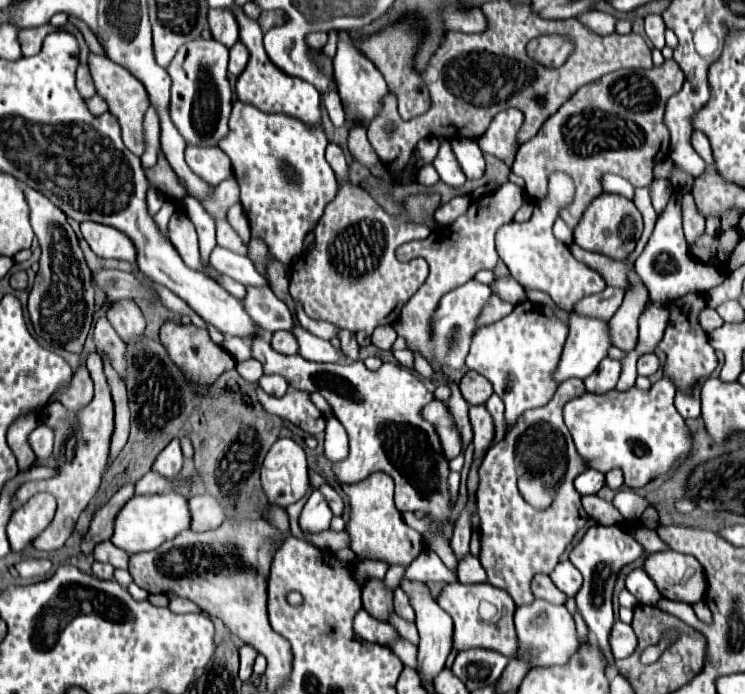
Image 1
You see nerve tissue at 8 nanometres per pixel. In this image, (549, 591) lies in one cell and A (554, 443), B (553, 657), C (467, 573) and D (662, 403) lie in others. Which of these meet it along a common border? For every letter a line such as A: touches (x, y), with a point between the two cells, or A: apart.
A: touches (532, 582)
B: touches (549, 601)
C: apart
D: apart

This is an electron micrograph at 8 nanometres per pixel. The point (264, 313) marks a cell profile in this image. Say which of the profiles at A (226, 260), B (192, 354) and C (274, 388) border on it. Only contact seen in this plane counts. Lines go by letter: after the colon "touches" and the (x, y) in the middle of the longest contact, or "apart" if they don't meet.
A: touches (257, 286)
B: apart
C: apart

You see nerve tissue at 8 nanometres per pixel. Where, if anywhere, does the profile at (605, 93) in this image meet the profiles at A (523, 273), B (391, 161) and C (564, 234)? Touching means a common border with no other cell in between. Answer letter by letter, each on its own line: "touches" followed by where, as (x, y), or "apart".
A: touches (548, 190)
B: touches (579, 88)
C: touches (565, 222)

